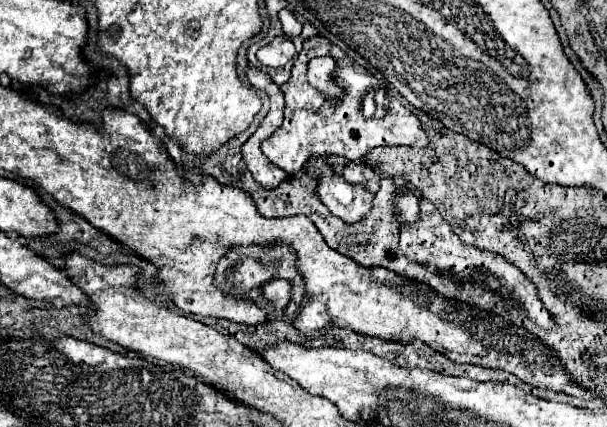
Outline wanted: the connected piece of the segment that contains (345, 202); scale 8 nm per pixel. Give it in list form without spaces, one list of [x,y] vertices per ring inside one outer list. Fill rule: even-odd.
[[[322,167],[322,177],[318,181],[318,197],[332,211],[332,215],[340,217],[348,225],[362,221],[370,211],[374,199],[368,189],[344,181],[342,175],[328,167]]]

